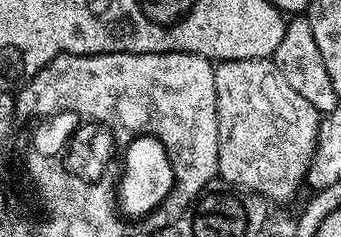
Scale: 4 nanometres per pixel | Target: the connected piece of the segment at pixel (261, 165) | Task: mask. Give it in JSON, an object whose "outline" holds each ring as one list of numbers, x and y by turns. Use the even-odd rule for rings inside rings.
{"outline":[[235,60,220,62,215,65,216,69,216,100,219,110,219,177,223,178,231,187,247,190,255,195,264,197,265,201,272,200,288,200,300,188,300,183,309,175,310,169,313,167,313,160,316,156,317,140,320,134,320,123,322,121,321,113,316,111,313,104,306,98,302,98,302,94,298,94,298,90,294,90,290,86,290,82,286,82,286,78,278,70,278,66,271,60,251,60,249,64,237,64]]}

